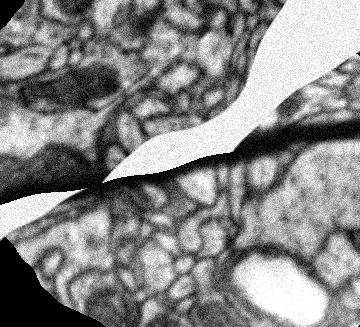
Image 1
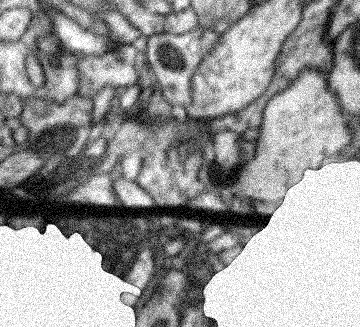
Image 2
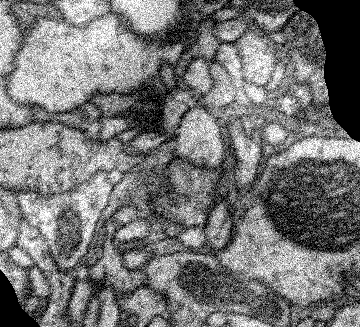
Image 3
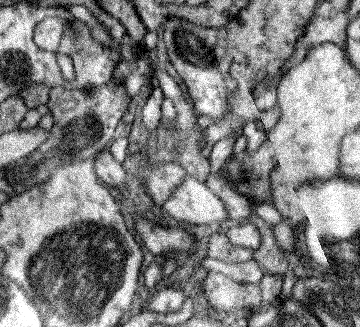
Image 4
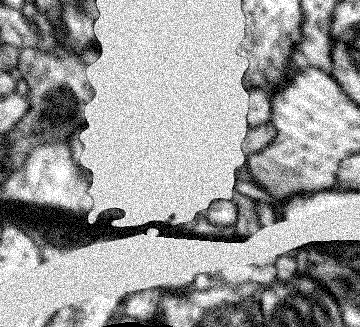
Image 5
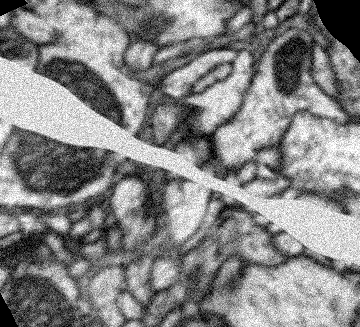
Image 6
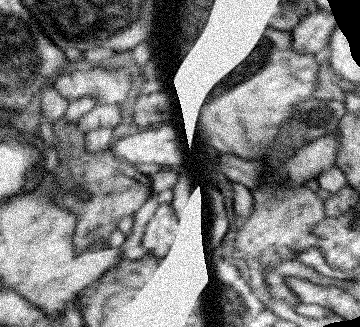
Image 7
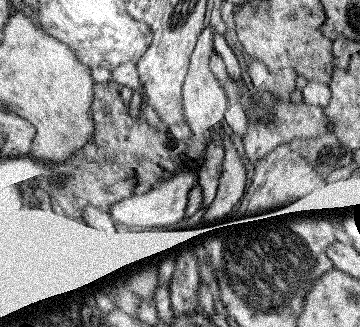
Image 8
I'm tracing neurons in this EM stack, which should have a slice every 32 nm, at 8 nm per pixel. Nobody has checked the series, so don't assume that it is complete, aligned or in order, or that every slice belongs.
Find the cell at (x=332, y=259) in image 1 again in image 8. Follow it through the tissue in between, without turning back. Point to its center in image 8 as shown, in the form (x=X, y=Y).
(x=19, y=132)

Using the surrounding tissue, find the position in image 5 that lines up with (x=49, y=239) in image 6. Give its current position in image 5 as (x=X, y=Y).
(x=163, y=296)

